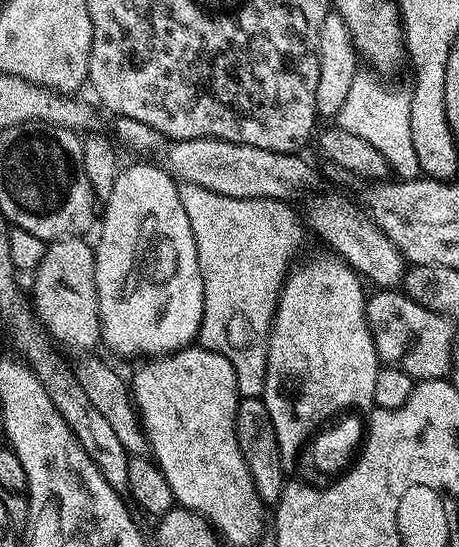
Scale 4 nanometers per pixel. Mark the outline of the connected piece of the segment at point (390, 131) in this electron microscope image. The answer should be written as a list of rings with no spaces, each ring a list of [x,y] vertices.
[[[361,70],[354,77],[354,85],[350,85],[350,94],[346,96],[346,101],[342,101],[342,109],[334,117],[335,126],[362,137],[362,141],[370,141],[370,145],[381,149],[411,148],[409,92],[391,91],[390,88],[384,87],[383,81],[380,80],[383,78],[379,74],[368,71]]]

